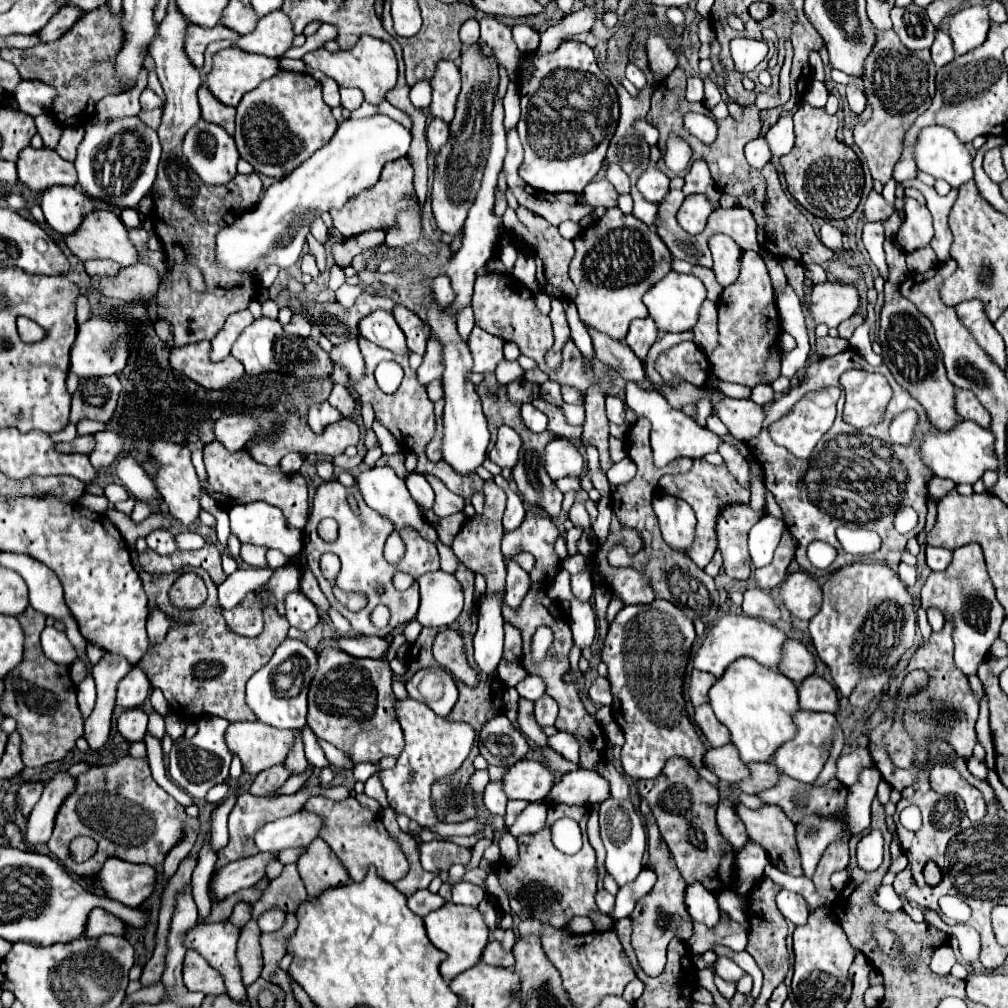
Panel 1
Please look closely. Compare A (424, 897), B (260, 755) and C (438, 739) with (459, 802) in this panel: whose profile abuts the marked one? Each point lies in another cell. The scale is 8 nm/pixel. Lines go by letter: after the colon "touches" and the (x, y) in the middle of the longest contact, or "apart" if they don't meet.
A: apart
B: apart
C: touches (465, 760)

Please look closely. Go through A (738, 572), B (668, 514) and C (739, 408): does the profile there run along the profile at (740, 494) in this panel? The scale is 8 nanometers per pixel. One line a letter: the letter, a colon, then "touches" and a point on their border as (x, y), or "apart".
A: touches (717, 519)
B: touches (690, 508)
C: apart

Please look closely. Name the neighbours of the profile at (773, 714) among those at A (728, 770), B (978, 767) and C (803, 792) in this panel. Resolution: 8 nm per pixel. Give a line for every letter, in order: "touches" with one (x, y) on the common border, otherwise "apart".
A: touches (739, 753)
B: apart
C: apart

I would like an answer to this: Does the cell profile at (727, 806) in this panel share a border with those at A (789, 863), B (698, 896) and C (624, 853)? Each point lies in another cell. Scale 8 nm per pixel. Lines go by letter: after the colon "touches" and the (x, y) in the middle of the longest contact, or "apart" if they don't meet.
A: touches (742, 821)
B: apart
C: apart

